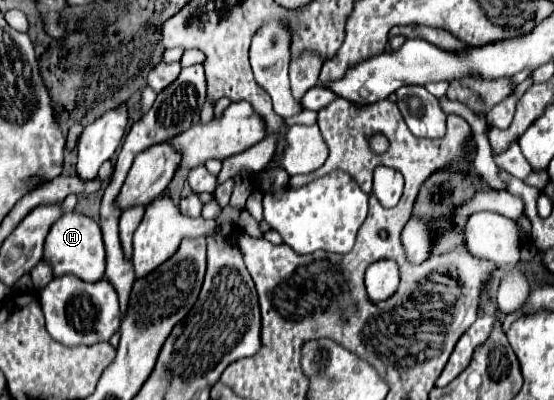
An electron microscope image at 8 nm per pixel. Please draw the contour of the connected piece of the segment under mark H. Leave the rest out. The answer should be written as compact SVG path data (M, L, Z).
M72 211L62 215L50 229L46 243L44 243L44 261L52 267L54 277L62 275L76 275L82 281L94 283L104 277L106 261L104 261L104 245L102 245L102 233L100 225L86 213Z

